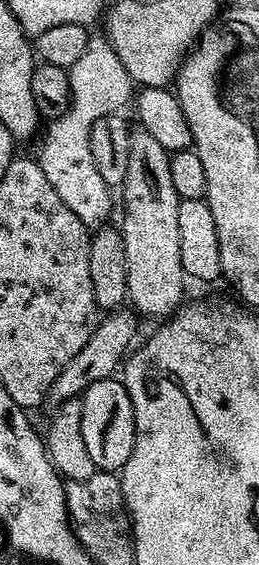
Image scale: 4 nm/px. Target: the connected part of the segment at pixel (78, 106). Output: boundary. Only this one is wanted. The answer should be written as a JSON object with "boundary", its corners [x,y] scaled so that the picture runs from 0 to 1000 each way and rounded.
{"boundary":[[[359,58],[340,69],[332,92],[317,92],[301,113],[259,119],[278,165],[278,216],[324,216],[324,209],[394,212],[413,202],[459,202],[517,173],[517,147],[510,136],[471,120],[471,106],[456,106],[456,92],[417,76],[398,58]]]}

